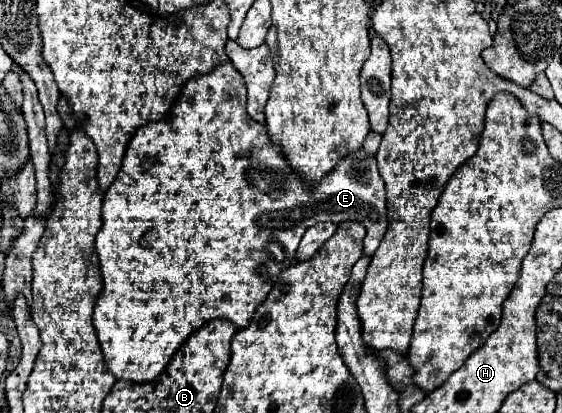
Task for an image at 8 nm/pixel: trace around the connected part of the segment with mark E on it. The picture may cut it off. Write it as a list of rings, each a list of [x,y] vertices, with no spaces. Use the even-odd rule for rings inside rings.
[[[221,63],[205,77],[191,79],[189,83],[185,83],[177,103],[173,105],[173,109],[169,111],[169,115],[165,119],[147,123],[135,131],[133,139],[127,145],[121,171],[117,173],[115,181],[103,195],[103,227],[99,229],[99,233],[95,237],[95,249],[99,255],[101,275],[103,275],[103,289],[95,301],[93,325],[95,325],[97,339],[99,339],[103,357],[105,357],[105,367],[109,373],[115,375],[115,379],[133,381],[133,383],[149,383],[149,381],[157,379],[157,375],[161,375],[161,371],[171,361],[177,347],[181,347],[181,343],[185,343],[185,339],[193,331],[197,331],[201,325],[205,325],[211,319],[225,319],[225,321],[233,323],[237,329],[247,327],[255,309],[259,307],[259,303],[265,301],[265,297],[269,295],[273,283],[277,281],[277,275],[297,263],[297,257],[295,257],[297,245],[299,245],[303,233],[311,225],[315,225],[319,221],[333,221],[333,223],[359,221],[359,223],[363,223],[363,227],[367,229],[367,237],[365,237],[365,253],[367,255],[375,253],[375,249],[379,247],[379,243],[385,235],[385,229],[387,229],[385,185],[377,171],[375,157],[365,155],[365,151],[361,149],[361,151],[357,151],[357,155],[349,155],[349,159],[343,159],[337,165],[337,171],[331,171],[321,181],[321,187],[317,187],[317,191],[305,191],[305,187],[301,187],[301,183],[297,183],[297,179],[293,179],[293,173],[289,171],[285,159],[281,159],[281,151],[277,151],[277,147],[273,147],[269,143],[269,139],[265,139],[265,127],[257,121],[249,119],[245,105],[247,105],[245,83],[243,83],[239,71],[235,71],[235,67],[231,63]]]

